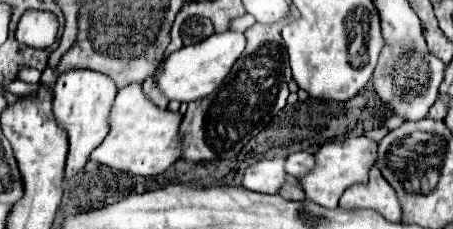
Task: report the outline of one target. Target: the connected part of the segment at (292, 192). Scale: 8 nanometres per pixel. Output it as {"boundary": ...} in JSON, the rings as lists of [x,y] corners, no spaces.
{"boundary":[[[286,176],[286,182],[282,184],[280,194],[282,194],[286,200],[304,200],[302,188],[300,188],[300,184],[298,184],[298,180],[296,180],[294,176]]]}

